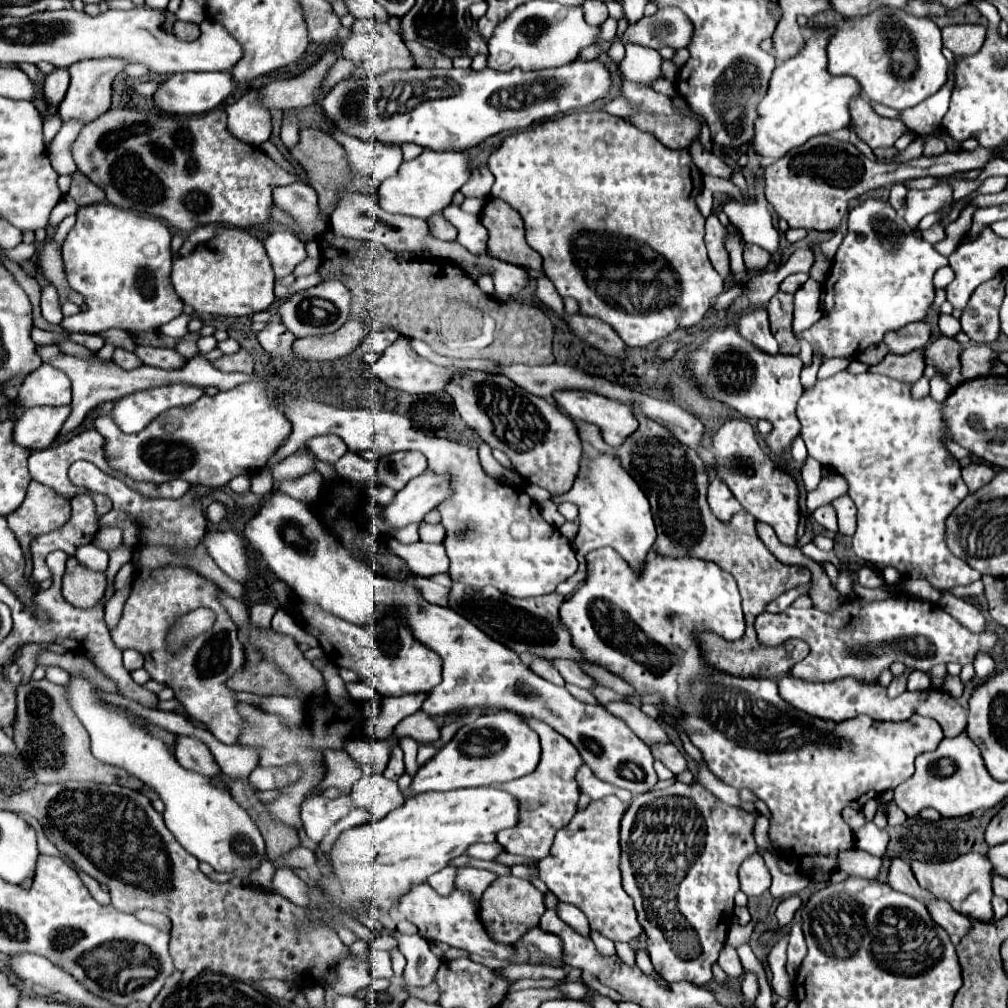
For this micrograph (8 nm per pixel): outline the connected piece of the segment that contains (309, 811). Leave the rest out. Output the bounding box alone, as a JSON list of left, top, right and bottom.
[301,795,353,841]

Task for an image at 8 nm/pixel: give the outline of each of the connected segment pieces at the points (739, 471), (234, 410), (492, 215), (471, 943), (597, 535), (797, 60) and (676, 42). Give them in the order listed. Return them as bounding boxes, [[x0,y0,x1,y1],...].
[[713,419,801,545],[93,379,293,487],[479,195,541,271],[397,883,517,959],[561,451,655,569],[751,31,859,159],[593,7,693,51]]

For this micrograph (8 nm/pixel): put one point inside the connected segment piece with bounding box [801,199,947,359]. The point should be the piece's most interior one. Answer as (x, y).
(878, 285)

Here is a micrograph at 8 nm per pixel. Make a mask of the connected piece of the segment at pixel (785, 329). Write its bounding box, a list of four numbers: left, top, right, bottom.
[767,291,799,353]

